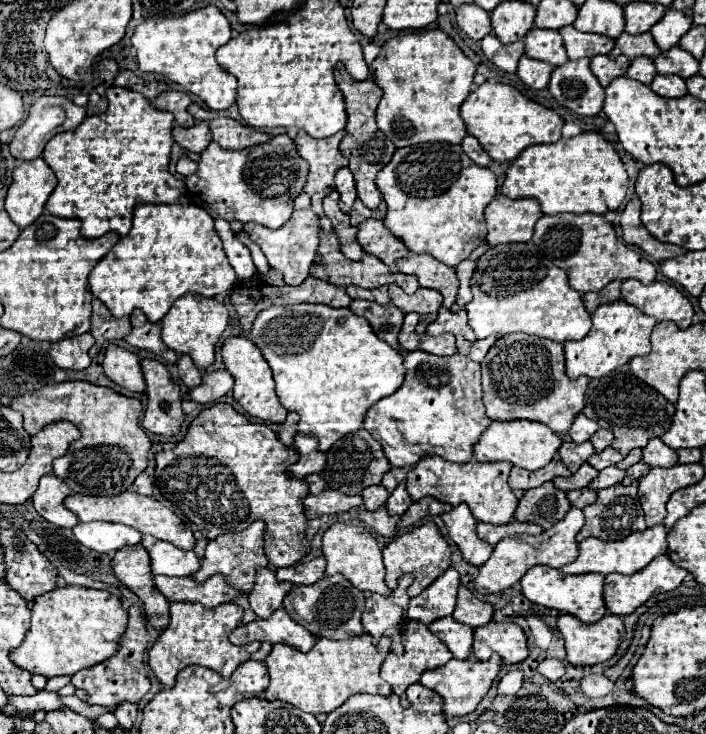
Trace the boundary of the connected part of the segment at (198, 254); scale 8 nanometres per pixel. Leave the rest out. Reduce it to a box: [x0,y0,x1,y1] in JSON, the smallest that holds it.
[90,200,236,322]

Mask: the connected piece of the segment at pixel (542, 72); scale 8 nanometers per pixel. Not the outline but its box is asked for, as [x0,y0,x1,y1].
[518,54,552,88]

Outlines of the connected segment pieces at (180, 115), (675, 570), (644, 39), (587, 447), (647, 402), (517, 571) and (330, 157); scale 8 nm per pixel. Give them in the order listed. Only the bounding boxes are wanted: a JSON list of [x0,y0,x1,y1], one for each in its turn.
[[154,90,196,126],[604,554,688,616],[608,32,660,60],[558,442,594,472],[582,376,674,454],[474,508,584,594],[294,130,348,216]]

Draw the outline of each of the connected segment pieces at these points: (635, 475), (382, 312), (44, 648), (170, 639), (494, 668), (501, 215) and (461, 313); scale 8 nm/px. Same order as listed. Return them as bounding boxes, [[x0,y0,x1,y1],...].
[[624,462,650,484],[350,300,406,354],[10,586,128,678],[148,602,250,688],[420,654,502,716],[486,194,542,246],[426,308,476,340]]

